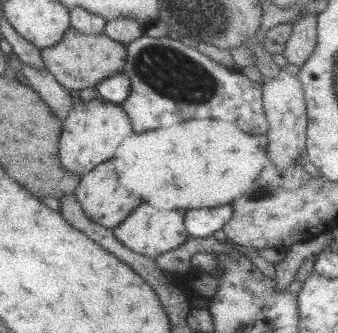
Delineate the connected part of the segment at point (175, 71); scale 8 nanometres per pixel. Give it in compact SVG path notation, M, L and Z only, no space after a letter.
M140 35L126 46L121 72L129 80L128 96L120 107L136 134L192 118L218 118L236 122L246 134L266 134L261 87L244 74L230 71L202 55L190 43L165 35Z

